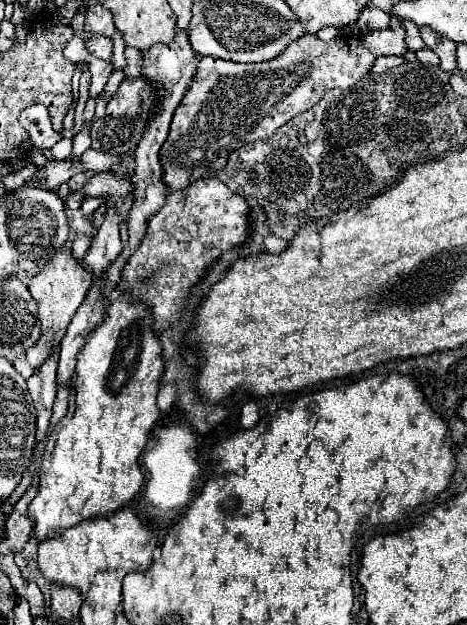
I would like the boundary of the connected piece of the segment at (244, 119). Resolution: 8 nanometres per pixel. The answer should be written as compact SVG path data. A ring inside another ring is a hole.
M391 17L387 29L375 29L365 35L337 35L331 41L321 41L315 35L303 35L299 41L291 43L277 59L265 63L235 63L217 57L203 57L187 95L175 109L169 137L161 147L163 181L169 185L171 191L185 189L189 183L225 167L227 157L245 143L271 137L275 129L289 123L295 115L311 109L325 95L325 91L335 87L347 89L355 85L361 77L367 75L377 57L405 53L405 27L401 25L401 19Z

